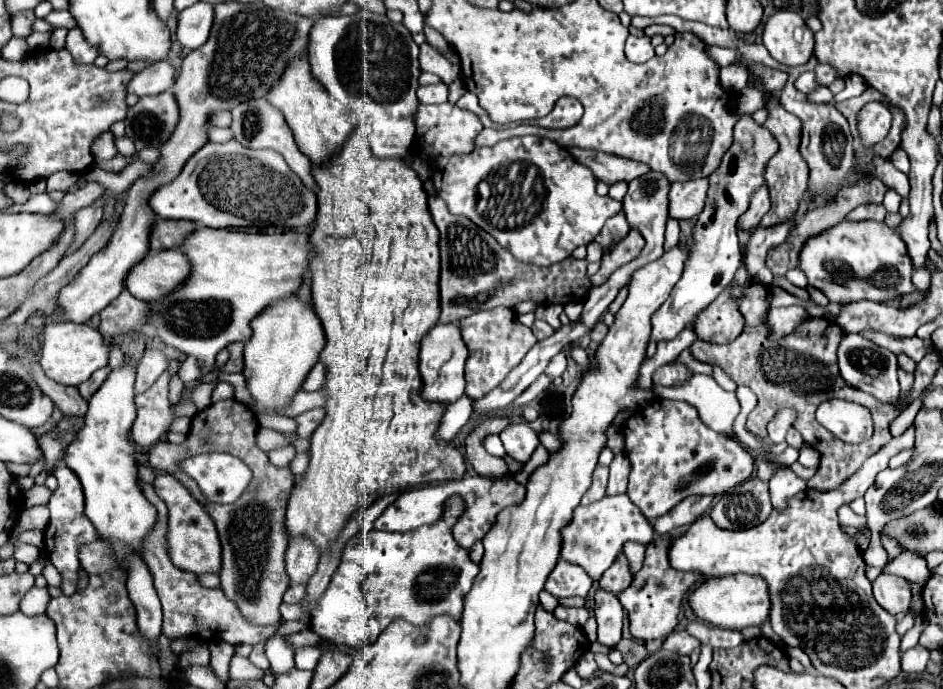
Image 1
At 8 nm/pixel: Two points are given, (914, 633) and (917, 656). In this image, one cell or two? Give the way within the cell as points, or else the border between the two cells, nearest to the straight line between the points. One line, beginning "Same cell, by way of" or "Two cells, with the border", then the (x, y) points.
Two cells, with the border (901, 652), (907, 651), (908, 649), (911, 649), (912, 647), (915, 647), (917, 644), (919, 644)

